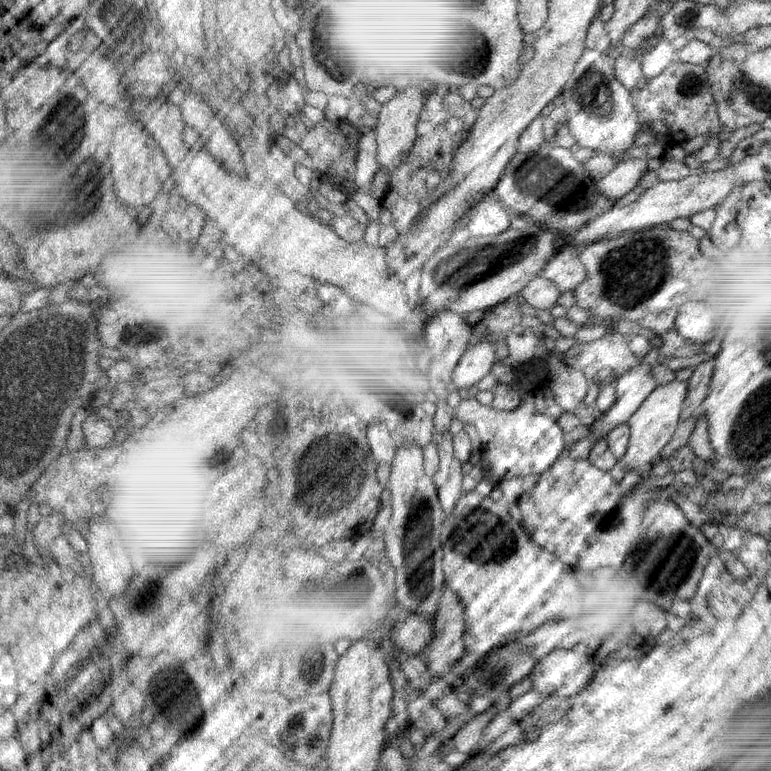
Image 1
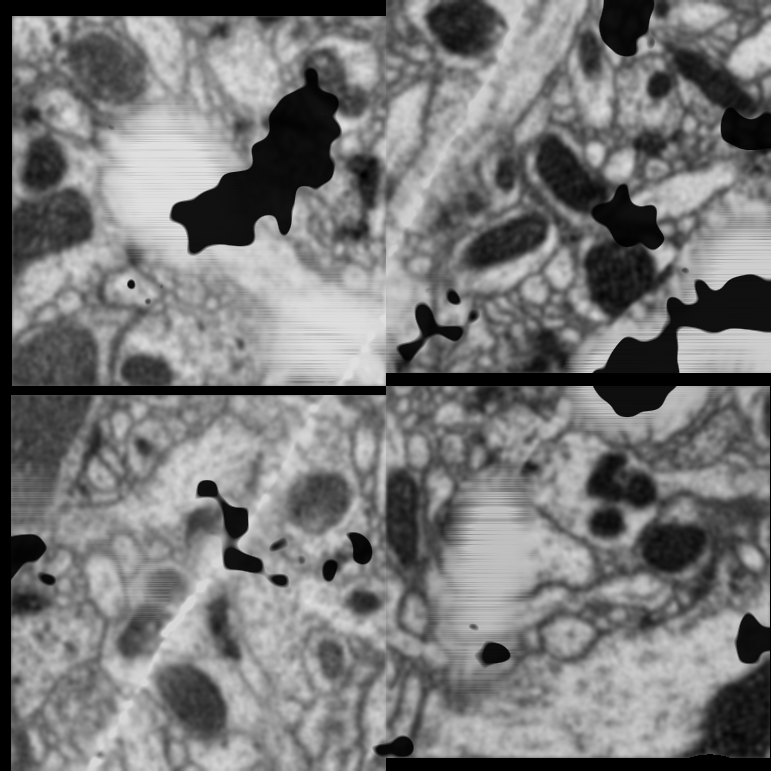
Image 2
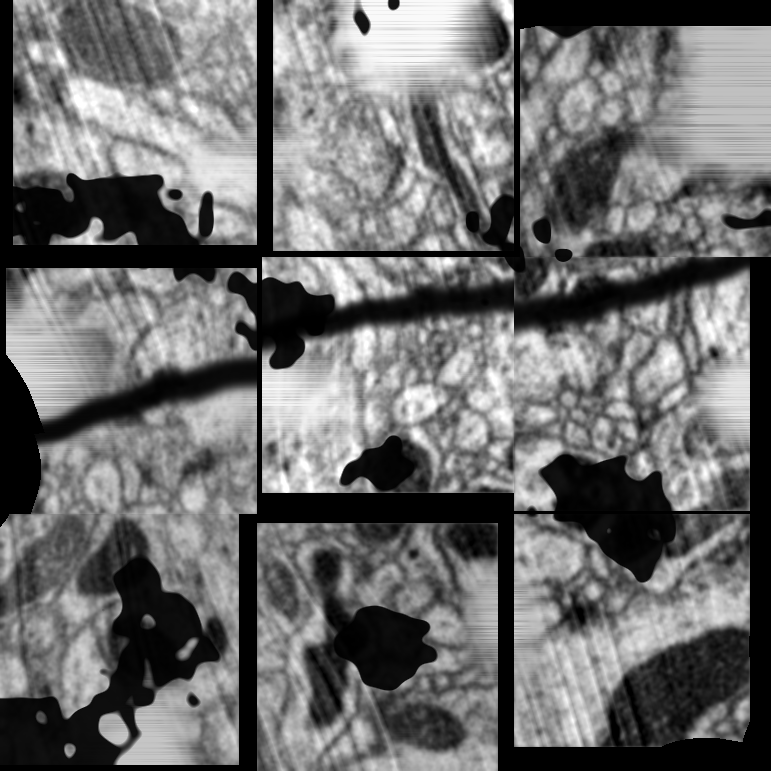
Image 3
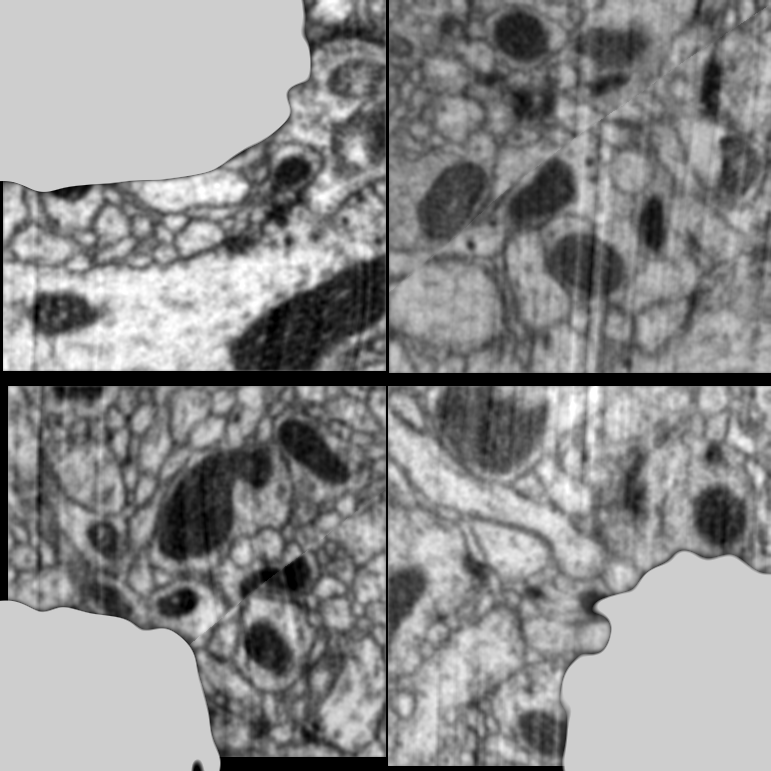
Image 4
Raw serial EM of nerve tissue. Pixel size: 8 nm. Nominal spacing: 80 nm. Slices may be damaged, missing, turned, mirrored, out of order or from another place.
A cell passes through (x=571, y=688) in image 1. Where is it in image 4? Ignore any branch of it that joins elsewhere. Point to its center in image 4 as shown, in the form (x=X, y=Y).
(x=202, y=235)

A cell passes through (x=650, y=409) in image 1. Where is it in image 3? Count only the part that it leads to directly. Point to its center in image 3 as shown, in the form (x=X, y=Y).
(x=668, y=365)

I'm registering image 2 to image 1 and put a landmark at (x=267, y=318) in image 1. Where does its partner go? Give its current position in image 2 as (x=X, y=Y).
(x=257, y=374)

